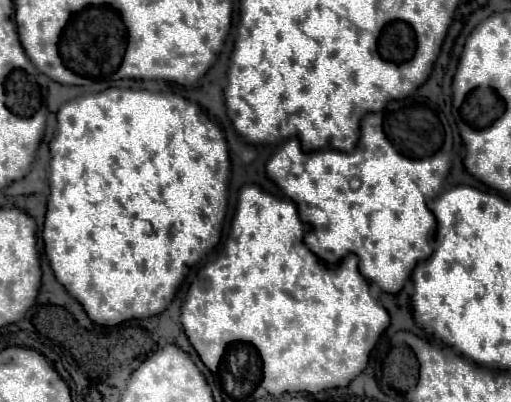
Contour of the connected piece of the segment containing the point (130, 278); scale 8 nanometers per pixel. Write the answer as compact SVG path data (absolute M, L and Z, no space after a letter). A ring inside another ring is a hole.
M111 87L97 95L87 95L87 97L77 97L73 101L67 101L57 113L57 123L59 123L57 135L49 143L51 195L47 201L47 215L45 215L45 229L43 229L45 253L49 257L49 263L57 281L67 289L71 297L75 297L83 305L85 313L89 313L89 319L97 321L97 325L113 327L129 319L145 319L145 317L159 315L173 301L175 291L185 279L189 267L199 263L219 243L219 233L221 233L221 223L225 217L225 203L227 203L225 189L227 189L227 177L229 177L229 153L227 153L227 143L221 131L209 121L207 113L201 111L197 103L191 103L179 95L133 91L133 89L119 89L119 87Z

